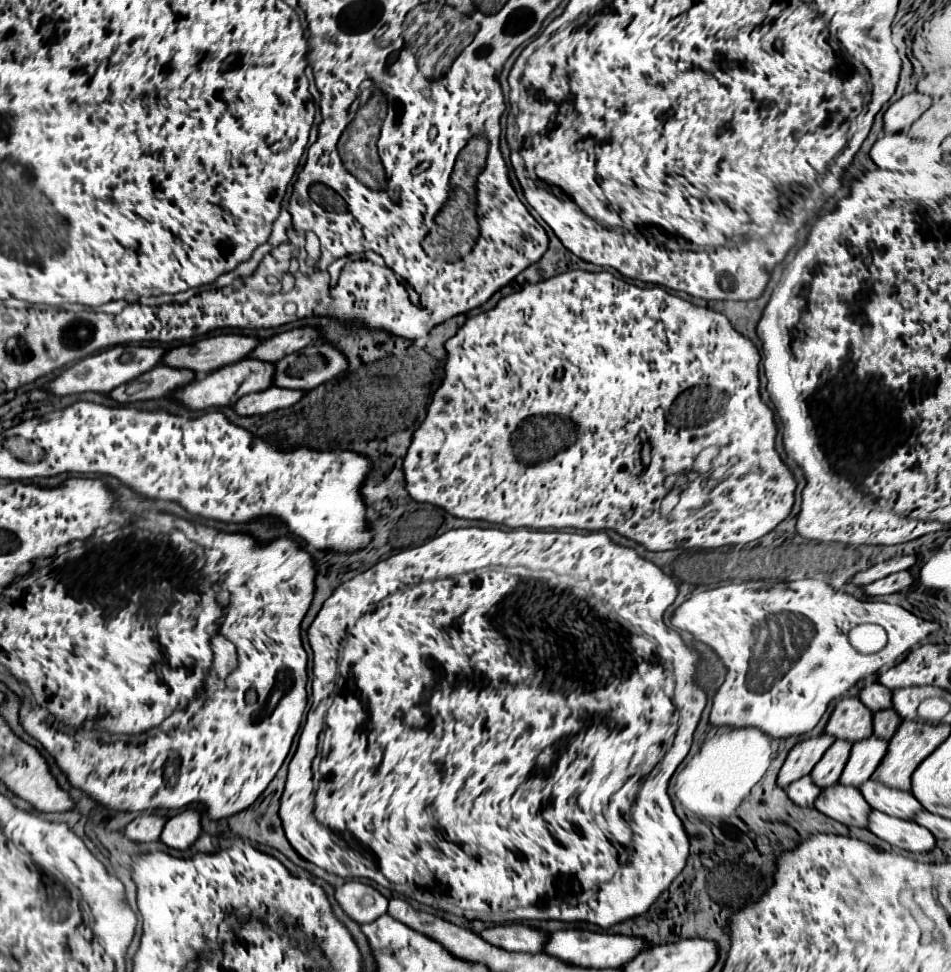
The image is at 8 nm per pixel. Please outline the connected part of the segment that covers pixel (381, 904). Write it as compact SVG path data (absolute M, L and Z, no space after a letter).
M349 880L341 888L335 890L335 898L341 908L359 924L367 924L377 920L381 914L387 912L389 900L369 884L359 880Z

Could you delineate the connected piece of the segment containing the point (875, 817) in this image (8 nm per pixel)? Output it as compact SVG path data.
M873 810L869 814L869 826L867 826L875 836L881 840L889 842L891 846L897 846L899 850L907 852L931 852L935 848L935 838L929 830L923 830L913 820L901 820L887 816L883 812Z

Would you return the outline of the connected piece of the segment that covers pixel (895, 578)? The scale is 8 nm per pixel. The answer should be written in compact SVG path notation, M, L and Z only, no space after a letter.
M905 570L905 572L895 572L895 574L891 574L891 576L887 576L887 578L881 578L881 580L877 580L877 582L867 584L867 586L865 586L865 594L869 594L869 596L895 594L895 592L907 588L911 582L913 582L911 572L907 572L907 570Z

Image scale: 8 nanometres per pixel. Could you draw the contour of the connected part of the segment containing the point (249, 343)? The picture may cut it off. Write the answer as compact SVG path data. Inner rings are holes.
M219 334L171 348L165 354L163 364L175 368L189 368L197 374L209 374L221 366L247 358L247 354L255 350L259 340L259 336Z

